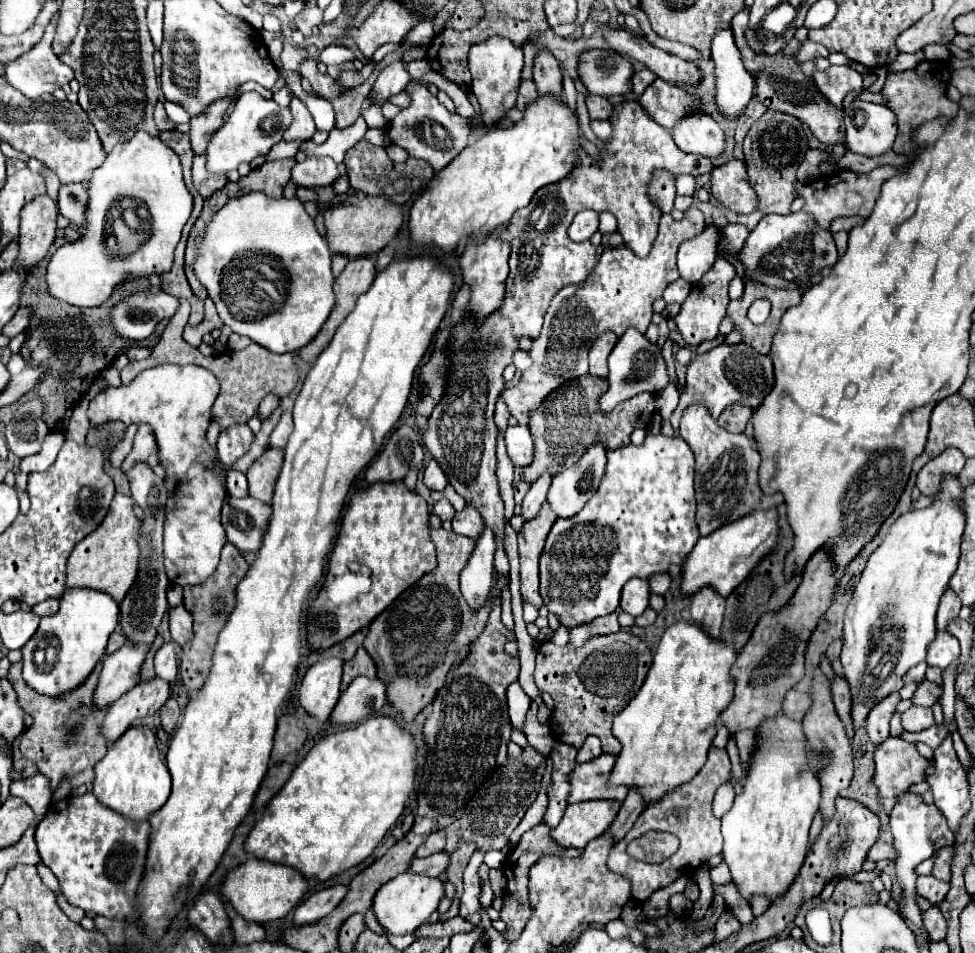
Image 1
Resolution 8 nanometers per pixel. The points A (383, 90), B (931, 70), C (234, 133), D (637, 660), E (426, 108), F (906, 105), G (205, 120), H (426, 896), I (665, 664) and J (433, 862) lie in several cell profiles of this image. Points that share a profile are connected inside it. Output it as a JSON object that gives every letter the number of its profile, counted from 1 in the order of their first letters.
{"A":1,"B":2,"C":3,"D":4,"E":5,"F":2,"G":6,"H":7,"I":8,"J":9}

